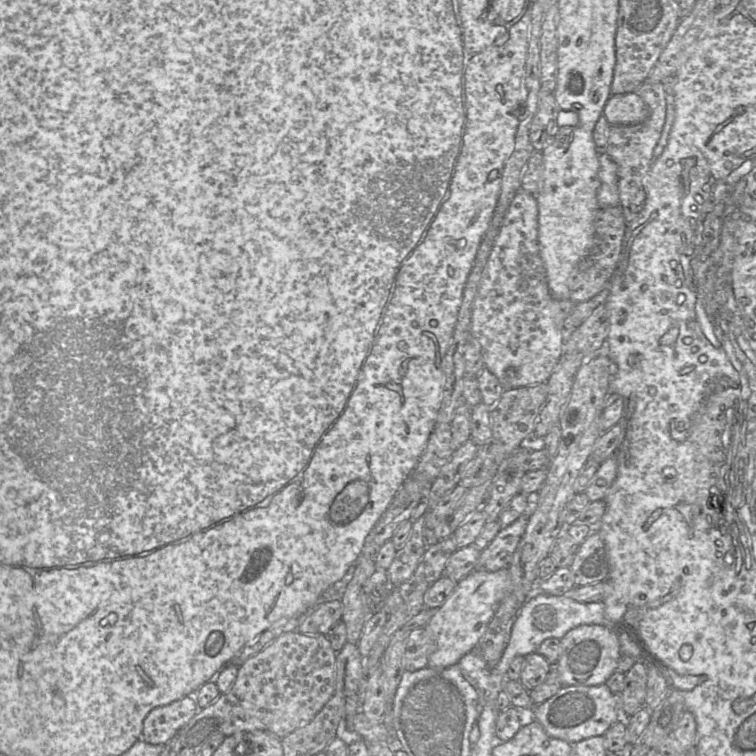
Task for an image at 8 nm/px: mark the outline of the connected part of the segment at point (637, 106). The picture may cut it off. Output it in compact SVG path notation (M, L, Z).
M637 92L611 95L603 116L610 125L638 124L648 117L648 108Z

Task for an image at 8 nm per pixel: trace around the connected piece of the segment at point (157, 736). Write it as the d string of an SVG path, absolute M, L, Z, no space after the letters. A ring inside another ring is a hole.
M194 696L154 708L143 721L141 739L149 744L164 745L198 710Z

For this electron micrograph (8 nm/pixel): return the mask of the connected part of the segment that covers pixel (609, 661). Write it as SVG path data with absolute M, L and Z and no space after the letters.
M584 624L569 630L560 641L560 655L554 668L563 686L604 684L615 672L621 656L617 630L602 625Z

